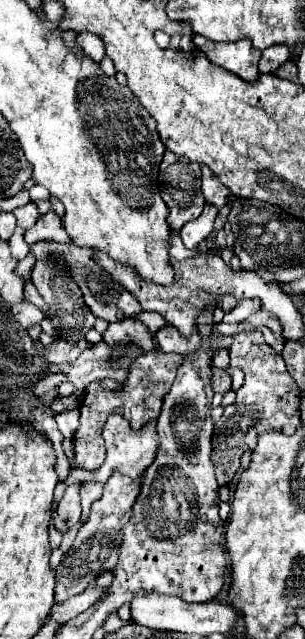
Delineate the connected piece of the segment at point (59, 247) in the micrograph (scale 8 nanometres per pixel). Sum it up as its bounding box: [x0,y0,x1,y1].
[31,242,143,322]

